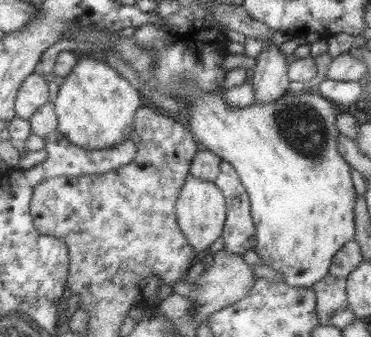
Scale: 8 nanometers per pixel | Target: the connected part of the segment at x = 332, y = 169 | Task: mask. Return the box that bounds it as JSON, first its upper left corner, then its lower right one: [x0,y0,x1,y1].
[176,82,355,288]

